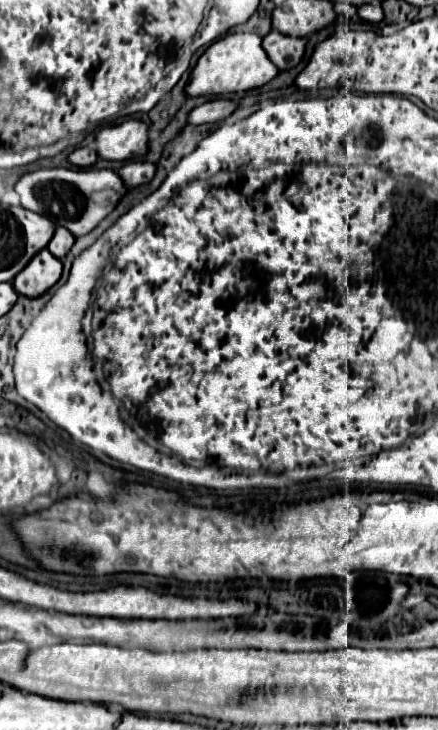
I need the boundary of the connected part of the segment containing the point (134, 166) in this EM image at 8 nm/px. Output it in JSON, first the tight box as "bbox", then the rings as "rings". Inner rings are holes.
{"bbox":[119,162,157,186],"rings":[[[129,162],[119,168],[119,176],[125,180],[125,186],[141,186],[151,182],[157,166],[153,162]]]}

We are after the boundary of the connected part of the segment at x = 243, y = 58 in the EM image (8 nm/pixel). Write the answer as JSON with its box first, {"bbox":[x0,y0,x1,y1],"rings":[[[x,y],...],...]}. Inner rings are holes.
{"bbox":[185,32,277,96],"rings":[[[235,32],[225,38],[213,42],[203,56],[197,60],[197,66],[191,74],[191,80],[185,88],[189,96],[201,94],[229,94],[229,92],[245,92],[251,88],[259,88],[277,76],[277,66],[269,60],[261,46],[261,36],[253,32]]]}

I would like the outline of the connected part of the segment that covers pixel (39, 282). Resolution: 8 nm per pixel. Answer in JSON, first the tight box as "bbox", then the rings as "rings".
{"bbox":[13,248,63,296],"rings":[[[47,248],[41,250],[21,274],[13,280],[13,288],[23,296],[41,296],[61,278],[63,264]]]}

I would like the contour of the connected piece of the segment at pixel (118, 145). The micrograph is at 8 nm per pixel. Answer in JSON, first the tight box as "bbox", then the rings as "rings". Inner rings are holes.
{"bbox":[95,120,147,162],"rings":[[[125,120],[123,124],[103,128],[95,138],[99,158],[123,162],[147,152],[147,124],[139,120]]]}

